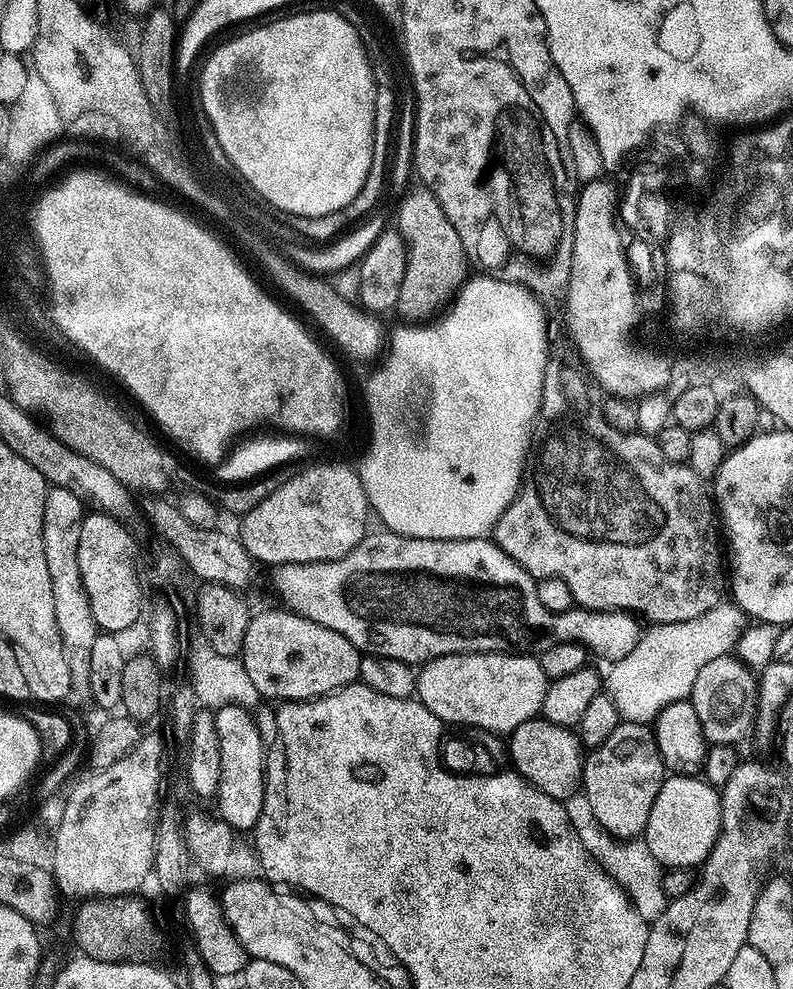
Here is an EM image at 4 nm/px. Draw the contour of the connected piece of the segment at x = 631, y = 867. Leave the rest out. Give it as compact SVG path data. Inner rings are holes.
M582 790L575 792L562 803L571 828L597 867L603 869L620 888L623 888L632 905L645 921L651 923L656 920L664 911L669 898L662 890L663 865L658 862L654 854L650 853L649 844L642 838L620 841L615 836L611 836L594 817L594 810L591 809L590 802L587 801Z

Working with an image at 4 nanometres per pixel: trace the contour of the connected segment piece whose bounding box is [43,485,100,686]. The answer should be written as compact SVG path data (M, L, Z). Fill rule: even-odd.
M51 485L43 507L43 549L46 566L49 567L51 585L54 587L55 618L58 619L63 652L70 666L71 682L74 686L86 686L90 674L90 649L94 638L100 634L91 613L85 587L82 586L81 571L78 570L78 539L82 534L82 522L86 515L86 505L80 496L65 487Z

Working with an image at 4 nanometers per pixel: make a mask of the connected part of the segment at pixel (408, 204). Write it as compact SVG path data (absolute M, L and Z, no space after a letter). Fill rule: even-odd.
M416 186L413 192L401 198L394 228L399 232L406 252L406 274L402 274L402 290L395 311L401 312L404 318L429 317L426 315L466 278L464 271L470 268L470 261L464 254L462 238L458 238L458 230L450 226L450 218L446 218L438 198L423 186Z

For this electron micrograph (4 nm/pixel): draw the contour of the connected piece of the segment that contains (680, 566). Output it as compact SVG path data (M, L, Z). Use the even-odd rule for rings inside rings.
M556 358L549 359L548 364L545 365L540 408L537 409L536 417L532 420L532 432L528 436L528 455L520 478L520 490L510 502L510 506L506 506L496 525L492 527L491 539L522 570L529 572L533 580L539 582L550 578L561 579L570 590L573 601L579 607L588 608L591 612L625 612L652 624L686 622L687 619L705 614L722 600L726 592L726 568L725 565L724 568L720 565L722 540L721 537L720 540L716 537L718 520L714 515L713 497L709 489L708 492L704 489L705 481L686 462L679 464L668 461L662 455L662 450L658 450L651 435L645 435L639 430L623 432L610 426L610 422L606 422L604 417L601 389L593 383L589 373L583 367L580 368L575 368L568 360L556 360Z

